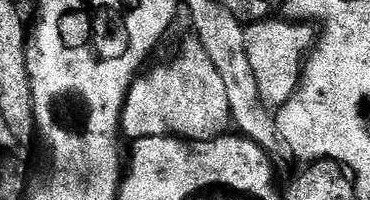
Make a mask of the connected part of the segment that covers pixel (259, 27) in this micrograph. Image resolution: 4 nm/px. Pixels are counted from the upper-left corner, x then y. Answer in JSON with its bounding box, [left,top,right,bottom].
[244,18,316,110]

